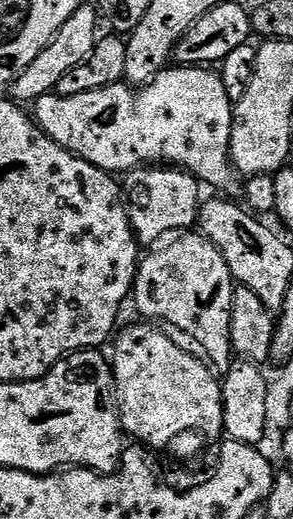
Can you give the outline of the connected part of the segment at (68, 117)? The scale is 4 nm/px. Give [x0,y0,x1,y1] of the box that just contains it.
[34,65,234,187]

